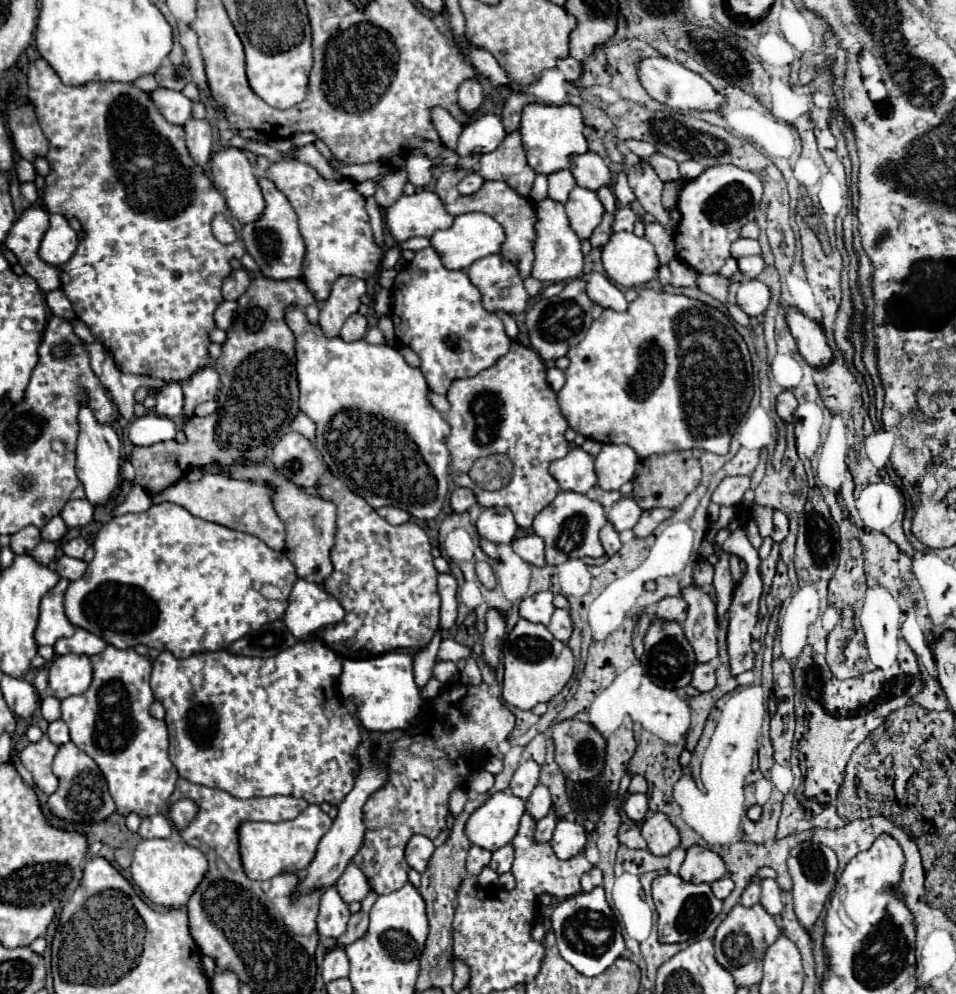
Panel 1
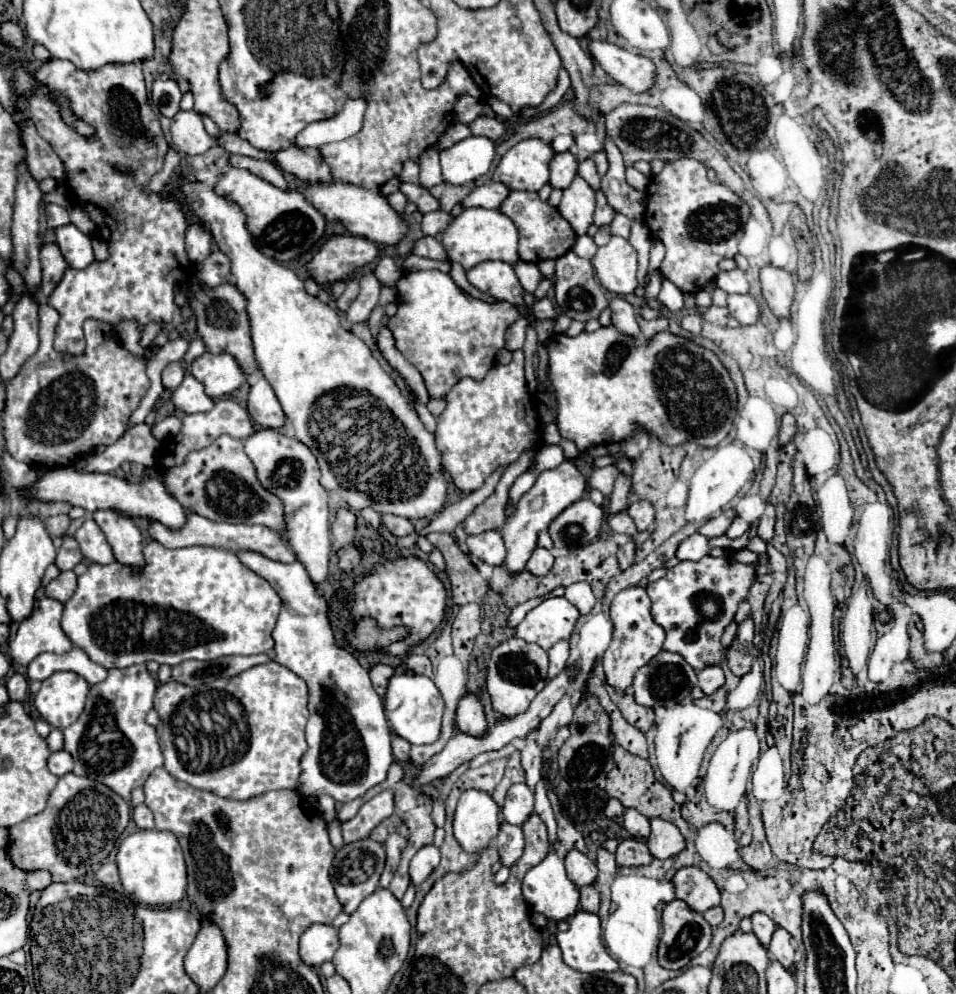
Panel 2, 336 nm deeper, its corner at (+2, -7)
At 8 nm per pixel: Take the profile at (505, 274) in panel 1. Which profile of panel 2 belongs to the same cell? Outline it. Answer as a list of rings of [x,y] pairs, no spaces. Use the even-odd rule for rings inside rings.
[[[485,260],[473,266],[467,272],[467,280],[481,290],[483,294],[489,294],[497,300],[507,300],[519,308],[523,308],[523,286],[519,286],[519,280],[515,278],[515,270],[511,264],[505,262],[493,262]]]

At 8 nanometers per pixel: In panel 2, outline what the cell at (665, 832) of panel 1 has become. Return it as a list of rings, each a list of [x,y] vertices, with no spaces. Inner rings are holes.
[[[653,818],[651,820],[651,836],[647,838],[647,846],[655,858],[671,858],[677,856],[685,848],[685,838],[673,822]]]

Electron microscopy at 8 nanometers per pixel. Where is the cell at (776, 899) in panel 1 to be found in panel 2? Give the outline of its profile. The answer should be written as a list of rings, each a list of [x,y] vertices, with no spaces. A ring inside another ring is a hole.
[[[777,928],[769,946],[769,954],[771,958],[779,960],[789,972],[795,970],[795,948],[791,944],[791,934],[787,934],[787,930]]]

